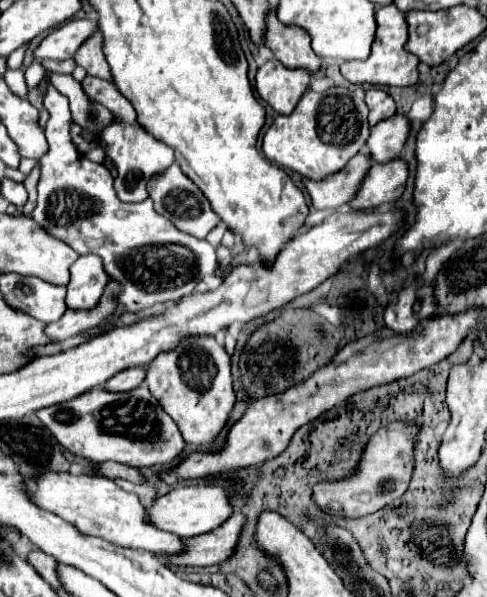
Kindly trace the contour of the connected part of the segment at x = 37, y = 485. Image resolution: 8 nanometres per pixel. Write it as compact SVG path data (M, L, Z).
M41 471L35 479L31 479L31 485L25 481L25 493L37 507L63 517L73 527L79 527L83 535L95 535L109 543L119 543L131 549L145 549L157 555L175 555L183 551L181 537L147 525L145 509L139 503L139 497L119 489L107 477L73 475L67 471Z

